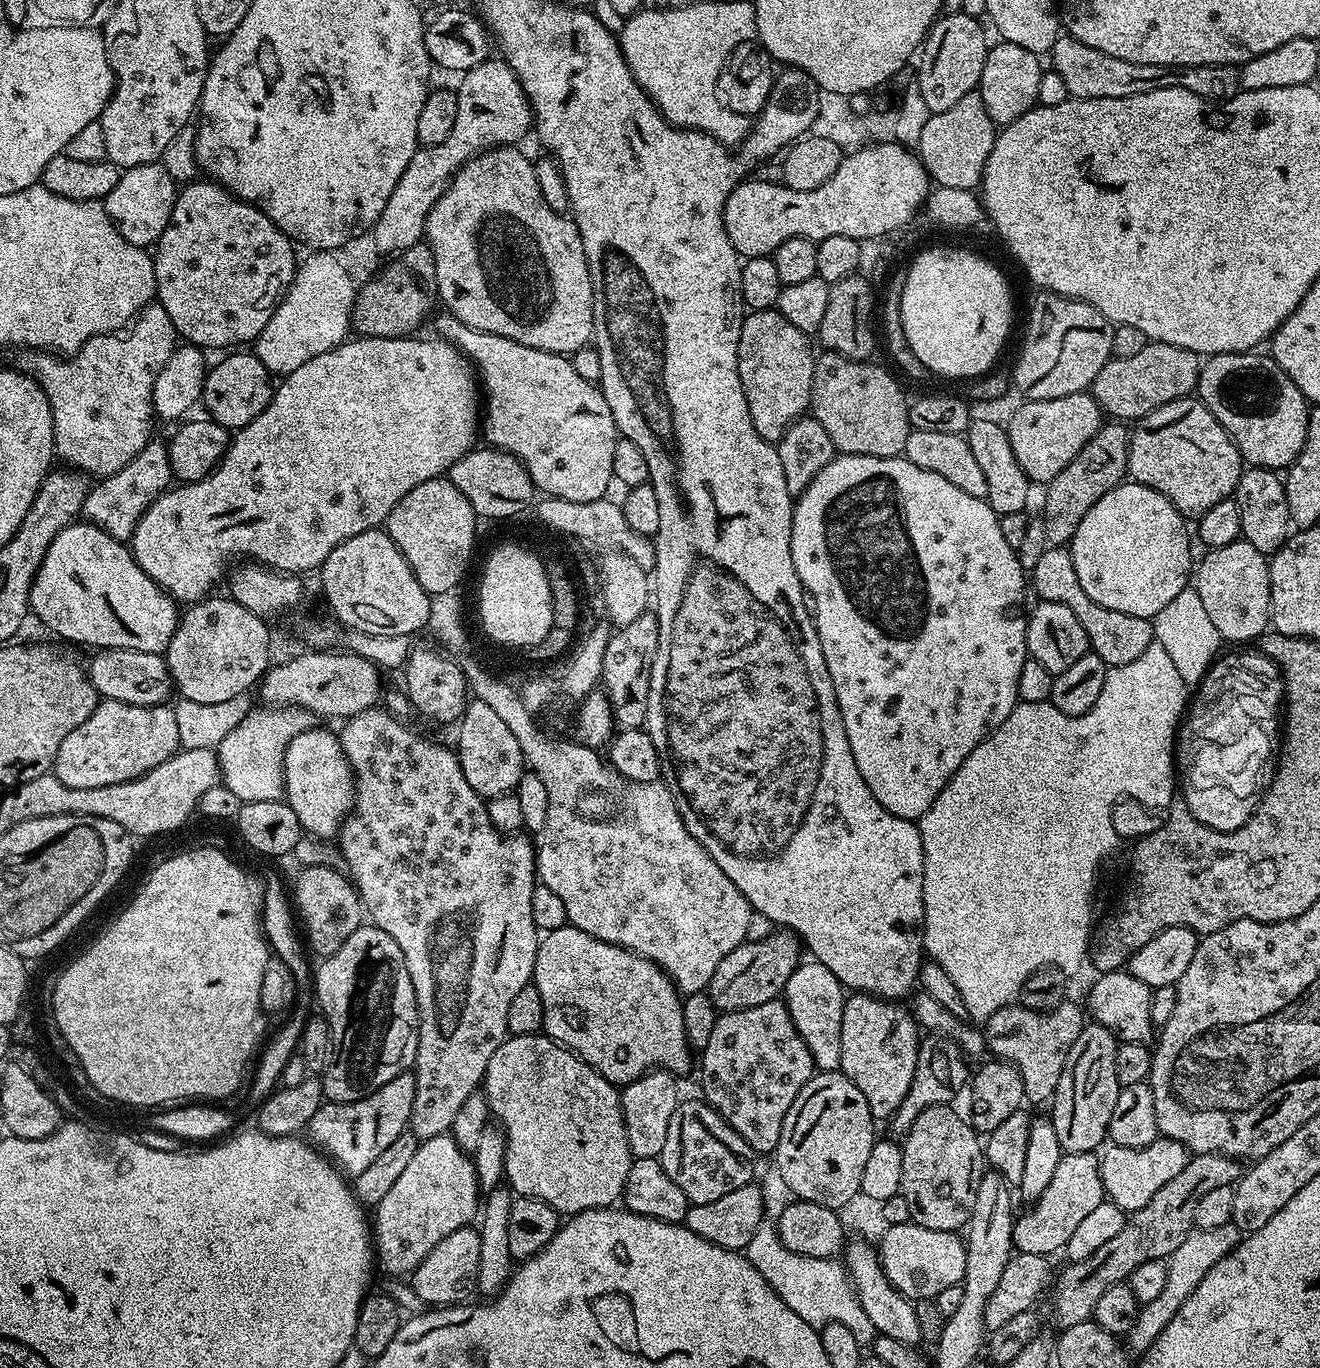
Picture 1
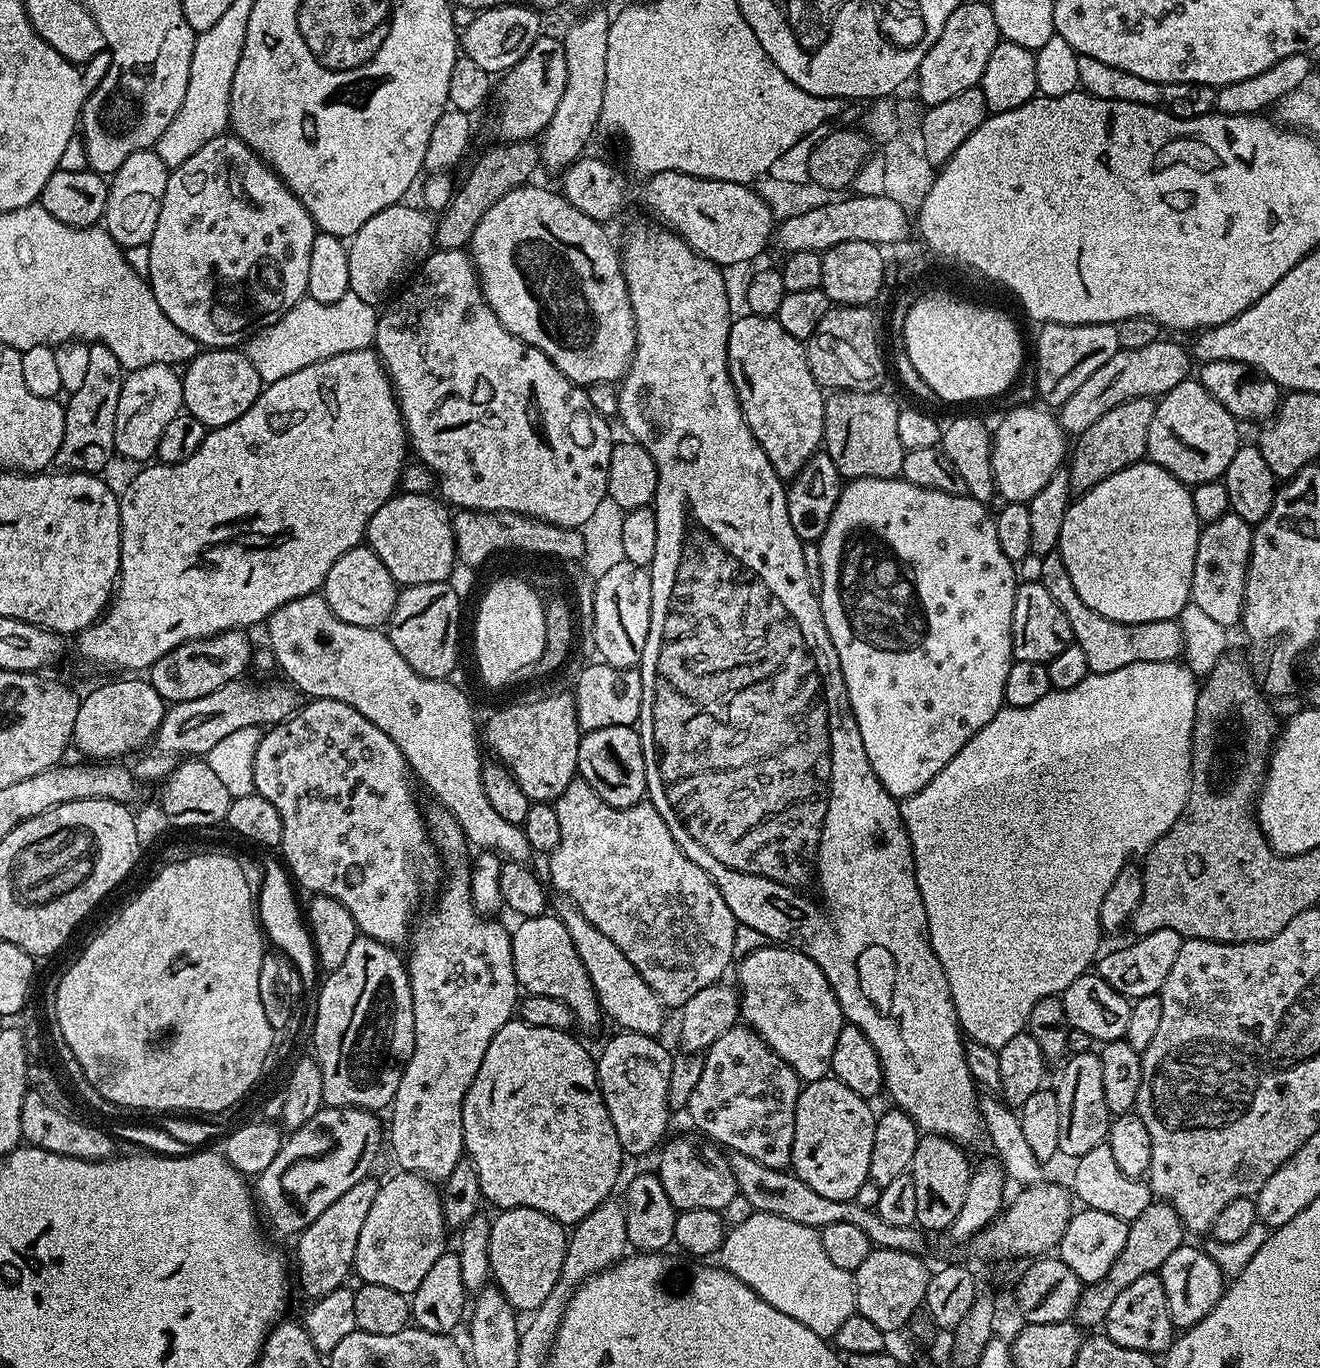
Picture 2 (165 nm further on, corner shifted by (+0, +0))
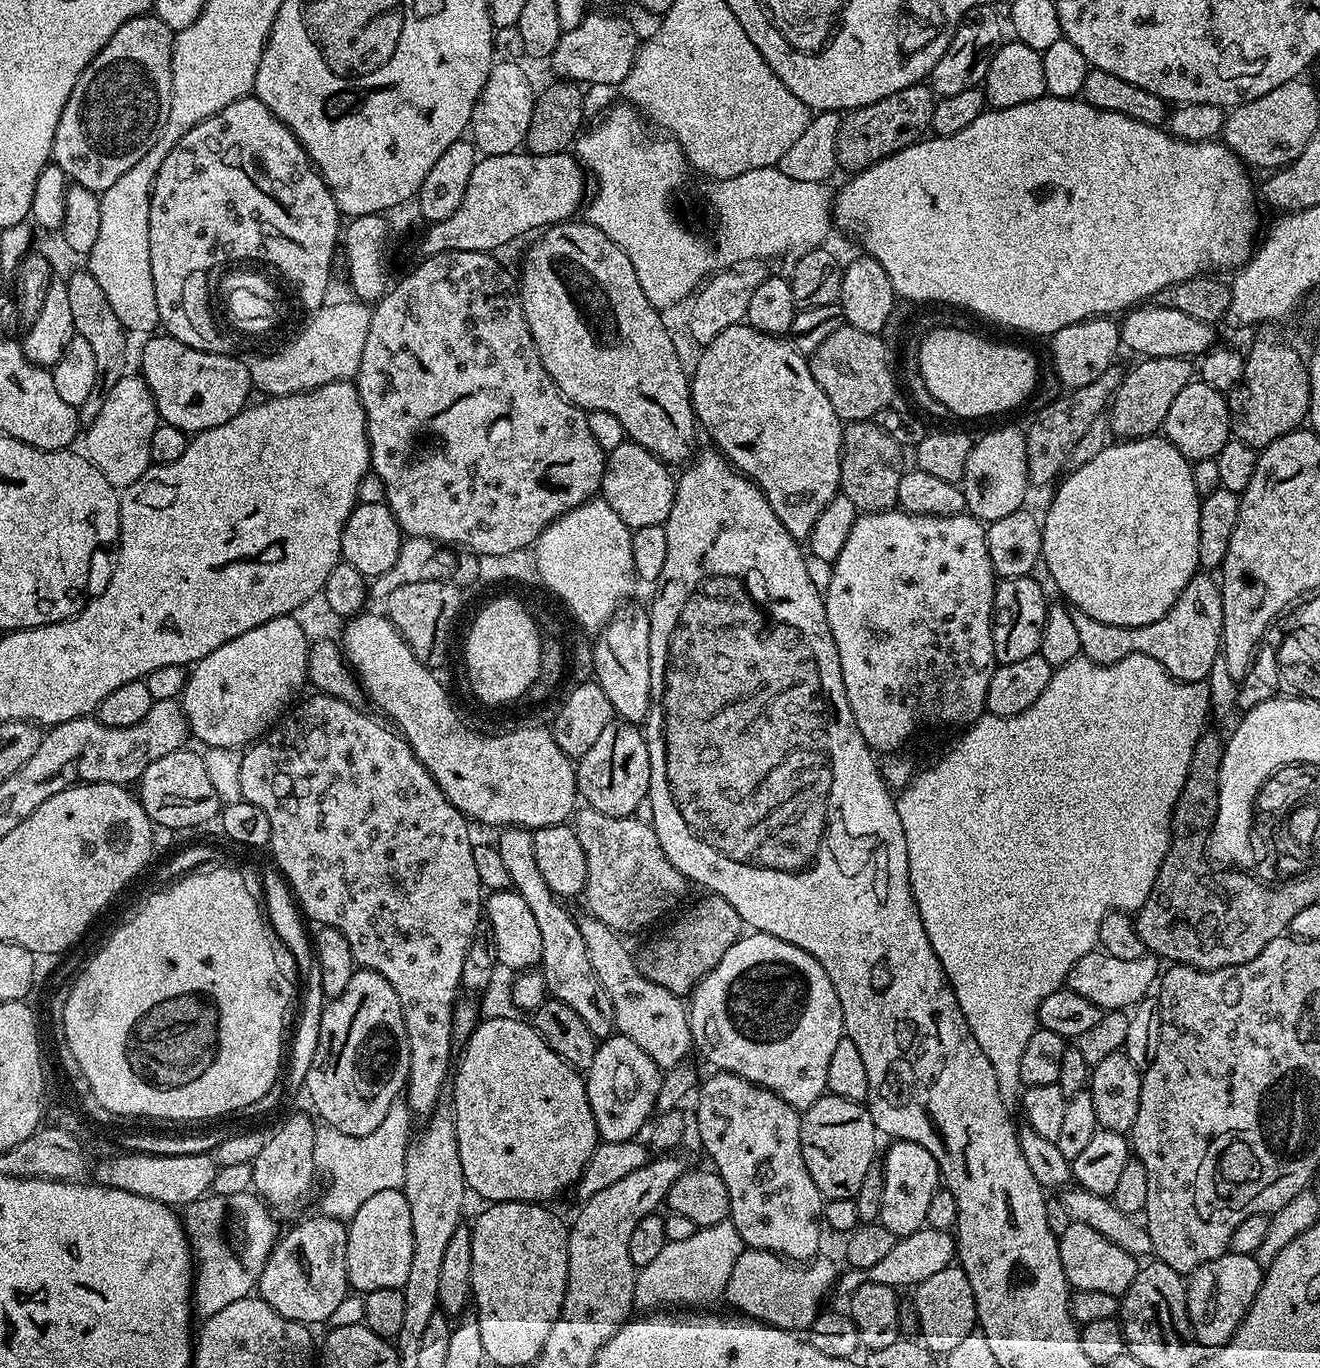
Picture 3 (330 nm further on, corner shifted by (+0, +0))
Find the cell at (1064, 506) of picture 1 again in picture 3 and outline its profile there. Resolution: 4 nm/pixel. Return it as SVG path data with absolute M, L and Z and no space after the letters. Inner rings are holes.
M1149 356L1136 363L1140 364L1125 371L1124 380L1112 395L1106 412L1111 435L1121 441L1157 435L1163 429L1174 398L1178 398L1178 390L1194 380L1193 361L1183 356Z

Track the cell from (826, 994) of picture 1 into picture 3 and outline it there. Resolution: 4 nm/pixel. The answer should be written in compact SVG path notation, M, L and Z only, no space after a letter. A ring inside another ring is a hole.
M749 931L740 939L733 942L730 950L722 954L722 962L714 966L696 985L696 991L691 993L690 1003L687 1005L688 1022L692 1026L692 1039L704 1047L704 1056L713 1065L713 1069L722 1072L733 1072L782 1098L790 1106L797 1110L809 1108L818 1098L828 1092L828 1079L826 1070L830 1070L830 1057L834 1055L834 1049L837 1048L838 1042L845 1039L844 1019L842 1018L842 1006L838 1002L838 994L822 966L806 950L794 946L790 942L782 942L782 938L774 938L765 932Z

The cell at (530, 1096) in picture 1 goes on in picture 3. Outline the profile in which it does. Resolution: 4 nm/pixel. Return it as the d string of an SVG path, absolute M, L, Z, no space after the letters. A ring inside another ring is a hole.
M510 1017L481 1019L463 1041L464 1057L460 1065L455 1065L450 1080L453 1084L450 1111L456 1122L464 1182L484 1202L552 1202L548 1200L562 1195L567 1188L569 1191L580 1180L586 1162L590 1162L590 1154L594 1154L597 1144L601 1143L586 1094L585 1077L554 1054L531 1023L522 1021Z

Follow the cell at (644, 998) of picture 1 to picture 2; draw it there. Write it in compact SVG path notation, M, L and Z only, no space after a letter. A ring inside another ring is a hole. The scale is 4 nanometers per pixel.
M554 914L530 916L521 919L519 923L517 928L511 929L517 985L525 993L546 994L550 998L566 1002L577 1025L596 1024L602 1020L596 991L574 950L574 942L570 942L570 934L566 934L566 926L562 926L562 922Z

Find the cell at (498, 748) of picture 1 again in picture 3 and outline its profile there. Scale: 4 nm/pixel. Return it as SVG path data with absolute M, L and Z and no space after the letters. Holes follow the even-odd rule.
M526 828L499 829L494 843L498 854L502 854L502 862L506 865L506 874L510 874L510 885L530 906L530 914L534 914L538 931L542 938L539 971L544 978L547 995L553 1000L566 1002L570 1010L581 1016L586 1022L590 1034L598 1038L607 1038L614 1032L614 1006L610 1006L610 994L602 990L602 982L598 982L598 974L594 974L594 966L590 966L590 957L586 955L586 942L582 939L580 925L575 919L564 913L561 901L546 886L546 878L538 871L534 862L534 838Z

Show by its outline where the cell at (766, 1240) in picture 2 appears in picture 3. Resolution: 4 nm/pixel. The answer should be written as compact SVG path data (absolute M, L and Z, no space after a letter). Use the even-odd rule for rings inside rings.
M748 1248L730 1273L726 1299L733 1304L737 1313L757 1322L773 1324L776 1328L806 1330L822 1311L820 1304L838 1280L838 1268L828 1260L813 1259L808 1263L785 1260L773 1252Z

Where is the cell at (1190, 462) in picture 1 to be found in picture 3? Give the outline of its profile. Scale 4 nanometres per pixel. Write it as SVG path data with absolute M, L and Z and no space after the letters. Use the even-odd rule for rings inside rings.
M1193 382L1178 390L1178 398L1174 398L1164 419L1162 435L1190 462L1215 460L1222 446L1226 446L1230 439L1225 393L1203 382Z

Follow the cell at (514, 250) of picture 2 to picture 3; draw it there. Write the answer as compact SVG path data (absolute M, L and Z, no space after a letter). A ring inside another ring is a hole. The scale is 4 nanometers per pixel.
M587 222L576 223L553 224L543 229L539 233L540 241L537 244L530 245L528 253L524 256L524 269L518 272L522 310L526 314L526 322L530 326L534 346L538 350L538 358L542 362L546 374L550 374L550 378L556 384L557 390L571 404L577 404L579 408L588 412L606 410L606 414L614 414L614 418L618 418L618 422L622 422L624 435L631 443L650 450L650 454L654 454L669 466L677 466L676 464L680 464L679 466L687 465L698 448L698 445L696 445L698 421L696 412L692 409L690 376L686 368L684 372L684 364L680 361L680 352L676 349L676 344L672 341L672 336L668 333L663 318L660 317L663 316L661 309L655 308L650 302L650 298L646 298L646 294L642 294L642 286L638 286L638 274L634 274L634 266L630 262L630 258L626 258L624 251L614 242L610 242L610 238L606 238L606 234L602 234L602 230L598 230L592 224Z

